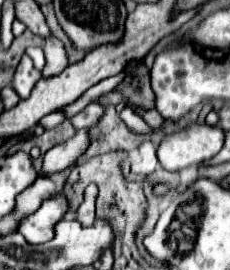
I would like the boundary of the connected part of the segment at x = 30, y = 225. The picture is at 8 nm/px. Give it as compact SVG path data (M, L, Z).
M54 195L54 199L44 201L36 213L18 225L18 233L22 233L30 245L46 243L54 237L54 225L66 215L66 211L68 199L64 195Z

